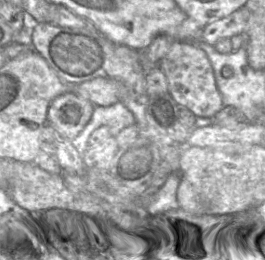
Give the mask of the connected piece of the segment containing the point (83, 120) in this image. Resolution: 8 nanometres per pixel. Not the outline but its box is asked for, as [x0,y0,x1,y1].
[46,91,94,141]

